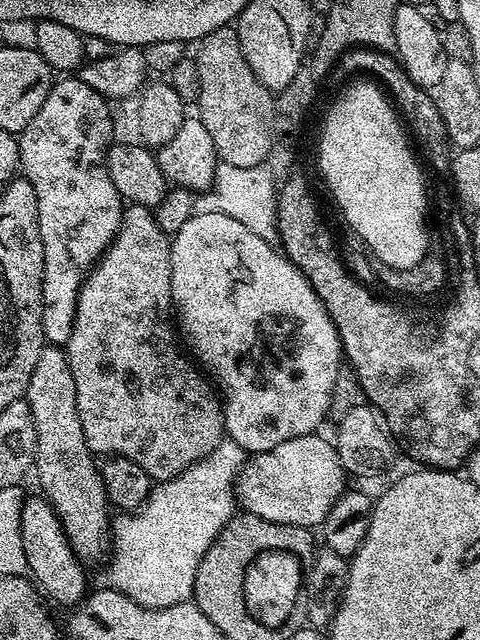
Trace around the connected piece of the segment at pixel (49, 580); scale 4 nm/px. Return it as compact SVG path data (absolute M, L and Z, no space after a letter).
M43 496L25 497L22 512L22 552L26 552L27 573L45 599L53 598L58 605L68 606L67 608L75 608L84 601L90 590L88 574L84 571L87 570L85 563L70 548L70 540L62 528L60 517Z

